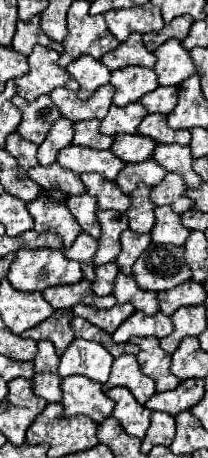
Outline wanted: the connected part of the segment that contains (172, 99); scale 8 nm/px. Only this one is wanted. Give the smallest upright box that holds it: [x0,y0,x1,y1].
[139,87,177,113]

